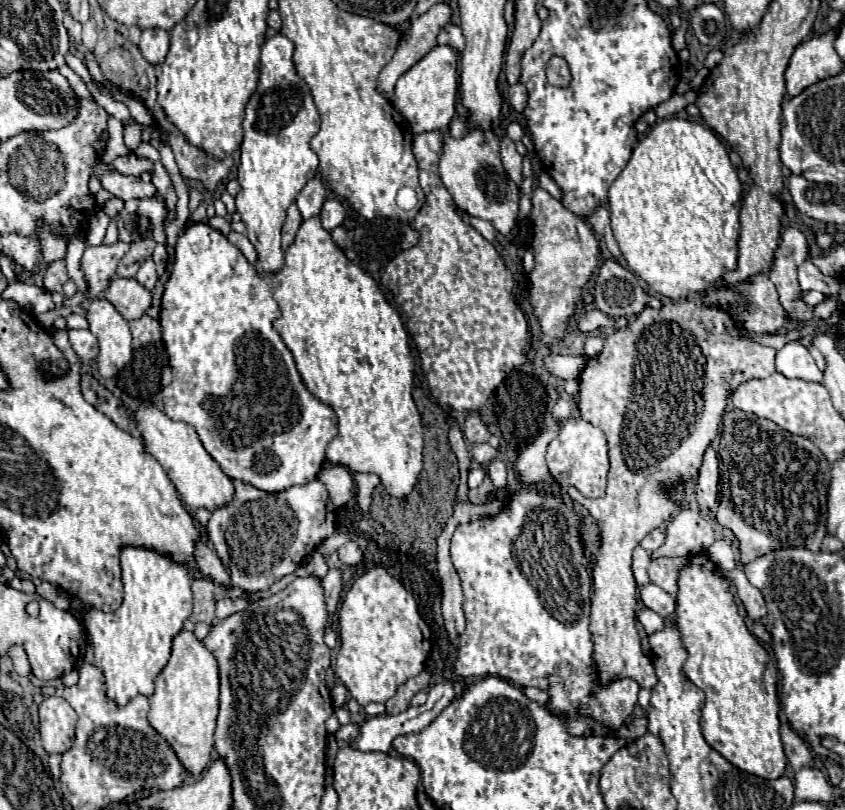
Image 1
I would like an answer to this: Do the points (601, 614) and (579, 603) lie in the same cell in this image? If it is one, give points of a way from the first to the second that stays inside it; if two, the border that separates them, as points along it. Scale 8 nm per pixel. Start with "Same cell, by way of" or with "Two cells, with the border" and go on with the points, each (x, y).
Two cells, with the border (591, 574), (593, 591), (591, 595), (589, 629), (593, 644), (592, 660), (595, 681), (602, 686), (607, 686), (616, 680), (631, 678), (639, 685)

